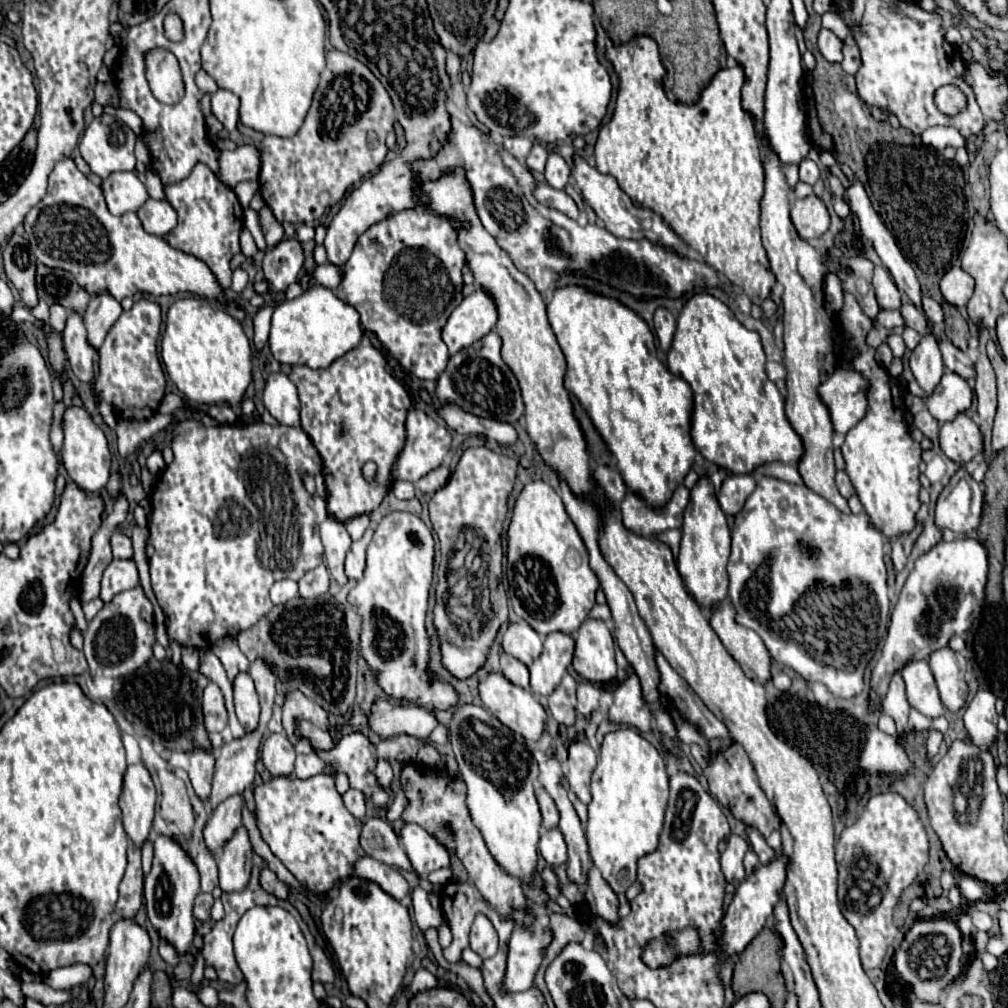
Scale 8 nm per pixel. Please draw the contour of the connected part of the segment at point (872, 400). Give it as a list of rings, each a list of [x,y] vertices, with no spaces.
[[[844,291],[844,305],[836,315],[836,321],[844,333],[844,345],[848,347],[848,361],[840,361],[842,369],[858,371],[868,381],[868,411],[864,419],[848,431],[846,441],[842,445],[842,453],[846,459],[846,473],[860,497],[864,511],[870,515],[870,521],[882,529],[888,539],[902,535],[904,531],[912,531],[916,525],[916,511],[920,509],[918,489],[920,489],[920,443],[912,441],[908,433],[908,425],[904,419],[904,399],[888,371],[874,359],[876,349],[866,343],[874,321],[862,311],[856,297]]]

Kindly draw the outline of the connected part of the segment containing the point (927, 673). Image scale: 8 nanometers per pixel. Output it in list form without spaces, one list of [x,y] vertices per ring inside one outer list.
[[[928,661],[906,663],[902,669],[902,679],[906,683],[906,697],[910,707],[926,717],[940,717],[944,713],[944,705],[938,697]]]

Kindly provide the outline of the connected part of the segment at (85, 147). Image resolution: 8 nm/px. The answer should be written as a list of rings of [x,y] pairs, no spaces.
[[[104,113],[102,117],[92,119],[92,123],[84,131],[78,147],[80,147],[80,155],[90,165],[92,173],[106,179],[106,175],[114,173],[114,171],[134,171],[134,165],[136,165],[134,143],[136,143],[134,131],[122,119]]]

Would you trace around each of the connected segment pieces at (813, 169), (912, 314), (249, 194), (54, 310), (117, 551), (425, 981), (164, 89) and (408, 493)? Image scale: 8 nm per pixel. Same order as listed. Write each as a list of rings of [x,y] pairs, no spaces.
[[[802,159],[798,171],[800,171],[800,181],[802,183],[814,185],[820,179],[820,169],[818,169],[818,165],[812,159]]]
[[[904,303],[900,311],[902,311],[904,319],[906,319],[906,327],[916,329],[920,335],[930,335],[930,333],[934,333],[932,327],[930,327],[930,321],[926,319],[926,315],[924,315],[922,311],[918,311],[914,305]]]
[[[242,181],[234,187],[234,193],[238,195],[238,201],[242,203],[242,207],[250,205],[250,199],[254,197],[254,181]]]
[[[54,303],[54,305],[50,307],[50,327],[52,327],[54,331],[62,331],[62,329],[64,329],[66,315],[68,315],[68,311],[66,311],[62,305]]]
[[[116,531],[112,535],[112,555],[114,555],[114,559],[132,559],[132,555],[134,555],[132,541],[120,531]]]
[[[418,969],[416,975],[414,975],[414,979],[412,979],[412,983],[410,983],[410,993],[416,995],[420,991],[428,991],[434,985],[436,985],[436,977],[432,973],[428,973],[426,969]]]
[[[156,47],[146,53],[146,79],[150,83],[150,91],[162,103],[178,103],[184,95],[182,69],[174,53],[168,49]]]
[[[396,481],[394,483],[394,487],[392,487],[392,491],[394,491],[394,495],[398,497],[398,499],[404,499],[404,501],[408,501],[408,499],[414,499],[414,485],[412,483],[408,483],[408,481]]]

